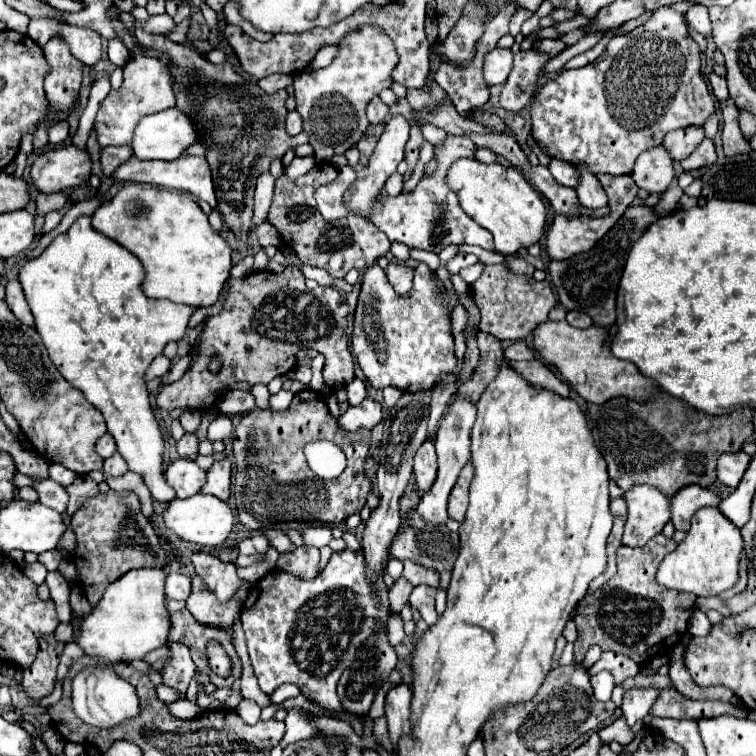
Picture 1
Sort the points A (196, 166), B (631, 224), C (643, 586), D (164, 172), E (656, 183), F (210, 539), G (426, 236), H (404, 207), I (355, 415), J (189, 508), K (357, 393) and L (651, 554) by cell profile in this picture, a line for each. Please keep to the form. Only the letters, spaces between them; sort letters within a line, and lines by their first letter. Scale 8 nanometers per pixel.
A D
B
C L
E
F J
G H
I
K

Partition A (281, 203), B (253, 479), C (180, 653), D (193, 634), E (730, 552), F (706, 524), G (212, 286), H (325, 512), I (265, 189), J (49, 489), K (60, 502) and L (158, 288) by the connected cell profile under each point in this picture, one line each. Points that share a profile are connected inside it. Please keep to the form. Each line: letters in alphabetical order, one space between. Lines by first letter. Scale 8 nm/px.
A
B H
C
D
E F
G L
I
J K

